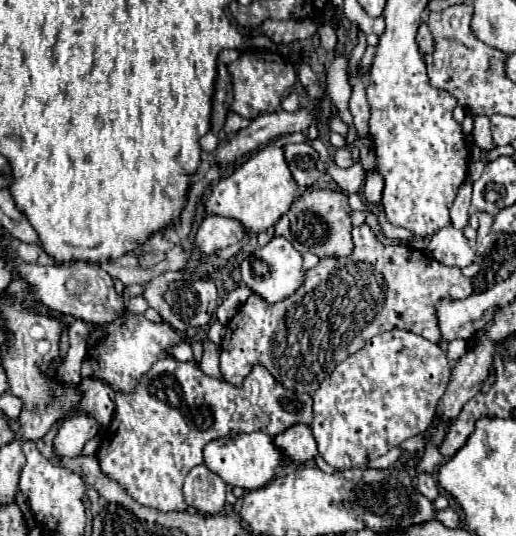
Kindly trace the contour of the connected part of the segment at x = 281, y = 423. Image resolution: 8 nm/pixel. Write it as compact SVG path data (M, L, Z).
M166 357L156 361L152 369L140 377L134 391L116 391L114 419L110 421L100 441L96 457L104 473L118 481L138 503L154 507L158 511L186 511L188 503L184 501L182 485L192 467L204 463L202 449L208 441L216 437L226 437L228 433L250 433L256 429L264 429L274 437L282 433L288 425L296 423L312 423L312 397L308 393L298 395L296 391L286 389L268 373L266 367L254 365L252 371L244 377L242 385L234 385L224 379L202 373L198 361L182 363L172 357Z

